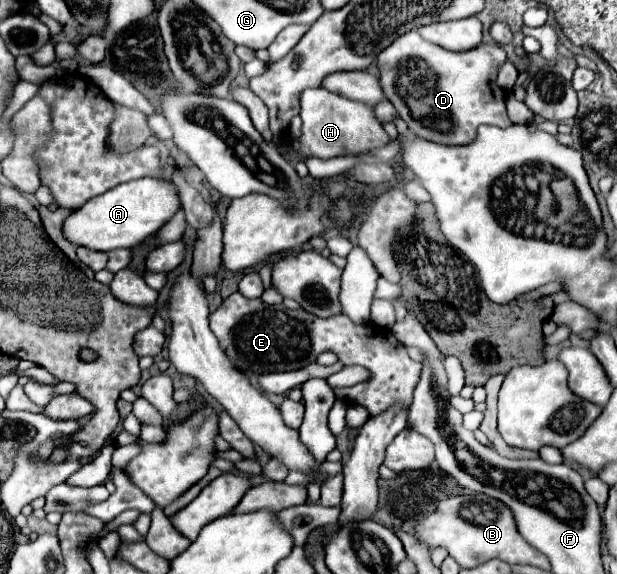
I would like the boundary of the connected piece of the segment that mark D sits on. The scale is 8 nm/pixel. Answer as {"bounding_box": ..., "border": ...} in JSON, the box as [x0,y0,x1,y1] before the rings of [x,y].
{"bounding_box":[378,30,512,146],"border":[[[412,30],[378,54],[380,86],[416,136],[436,144],[460,146],[476,138],[480,124],[498,128],[512,124],[506,114],[506,92],[496,86],[496,76],[504,62],[506,52],[496,44],[480,44],[468,52],[450,52],[426,42]]]}

